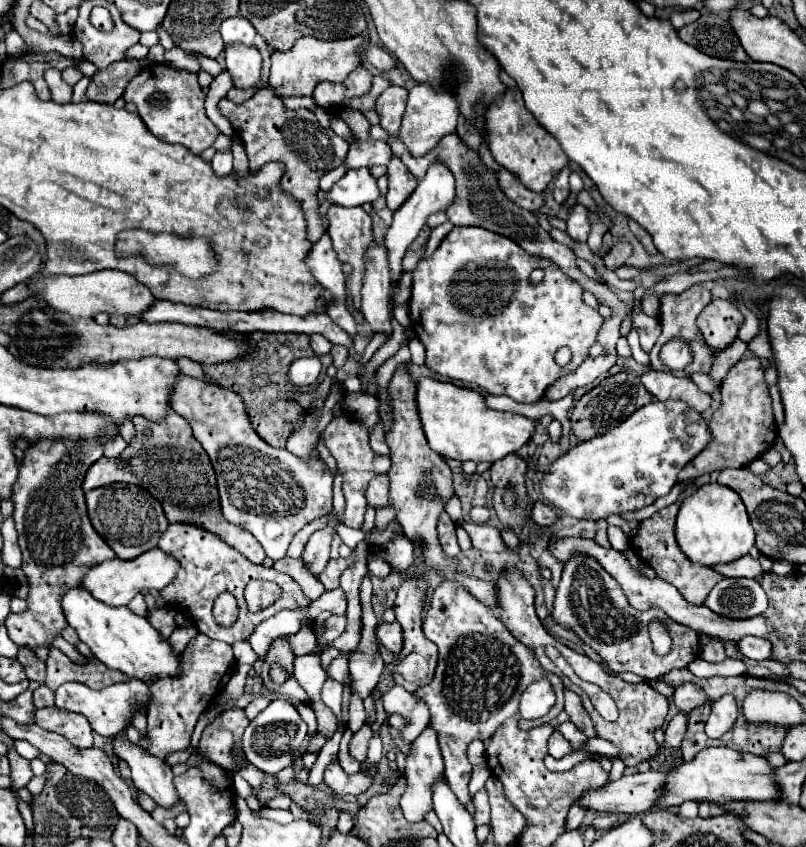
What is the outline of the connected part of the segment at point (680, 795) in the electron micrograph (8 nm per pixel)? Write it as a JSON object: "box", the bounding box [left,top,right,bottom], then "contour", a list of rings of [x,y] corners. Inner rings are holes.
{"box":[656,747,778,807],"contour":[[[710,747],[700,751],[692,761],[684,761],[668,773],[668,791],[656,807],[674,807],[688,799],[718,801],[720,799],[744,799],[744,801],[766,801],[778,799],[778,789],[772,779],[772,767],[764,757],[752,753],[738,753],[728,747]]]}

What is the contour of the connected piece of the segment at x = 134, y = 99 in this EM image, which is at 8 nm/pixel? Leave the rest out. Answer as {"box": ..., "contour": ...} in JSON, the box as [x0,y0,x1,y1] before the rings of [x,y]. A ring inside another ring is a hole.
{"box":[124,63,220,155],"contour":[[[156,63],[144,67],[136,79],[126,85],[124,101],[138,107],[138,115],[152,135],[166,143],[180,143],[194,155],[200,155],[204,149],[212,147],[220,129],[206,117],[204,99],[206,93],[198,83],[198,75],[186,69],[174,69],[166,63]]]}

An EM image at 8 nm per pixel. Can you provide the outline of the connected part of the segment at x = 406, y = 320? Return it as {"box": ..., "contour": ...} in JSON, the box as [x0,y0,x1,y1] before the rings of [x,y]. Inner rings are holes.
{"box":[393,304,412,327],"contour":[[[408,304],[398,305],[393,309],[393,317],[404,327],[410,327],[412,320],[410,319],[410,312]]]}

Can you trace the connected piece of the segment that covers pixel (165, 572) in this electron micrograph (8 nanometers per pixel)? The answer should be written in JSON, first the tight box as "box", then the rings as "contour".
{"box":[82,547,180,605],"contour":[[[158,547],[138,555],[136,559],[130,561],[122,561],[122,559],[110,559],[104,561],[96,567],[92,567],[92,571],[88,571],[88,575],[82,579],[82,587],[88,589],[98,601],[108,603],[108,605],[128,605],[130,599],[144,589],[164,589],[168,583],[172,583],[172,579],[176,577],[176,571],[180,569],[180,563],[176,563],[176,559],[172,559],[172,555],[160,551]]]}

